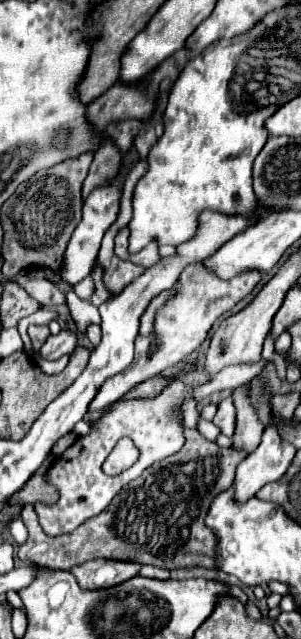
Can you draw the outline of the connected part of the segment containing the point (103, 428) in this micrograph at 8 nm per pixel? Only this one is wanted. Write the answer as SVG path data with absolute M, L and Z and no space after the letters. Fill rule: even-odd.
M258 360L254 364L224 368L220 374L216 374L214 380L210 380L208 384L202 384L202 386L186 386L184 382L176 380L156 398L128 400L128 402L114 404L112 410L100 418L100 422L92 424L92 430L90 430L88 436L80 436L74 442L74 446L70 446L50 466L48 482L52 482L58 488L60 500L54 506L46 506L46 504L34 506L44 532L48 536L62 536L62 534L74 532L78 528L78 524L84 524L86 520L98 516L112 502L112 498L128 482L136 480L150 464L176 454L184 444L184 436L182 436L182 426L172 418L172 412L174 412L176 406L180 406L184 402L186 394L192 394L196 400L202 400L202 398L210 396L212 392L220 392L220 390L228 390L228 388L248 384L250 380L254 380L266 368L266 364L268 364L268 360ZM124 436L128 436L134 442L134 446L140 450L140 456L138 456L136 464L130 466L128 470L124 470L122 474L104 476L102 464L104 464L106 456L112 452L112 448L116 446L116 442Z

